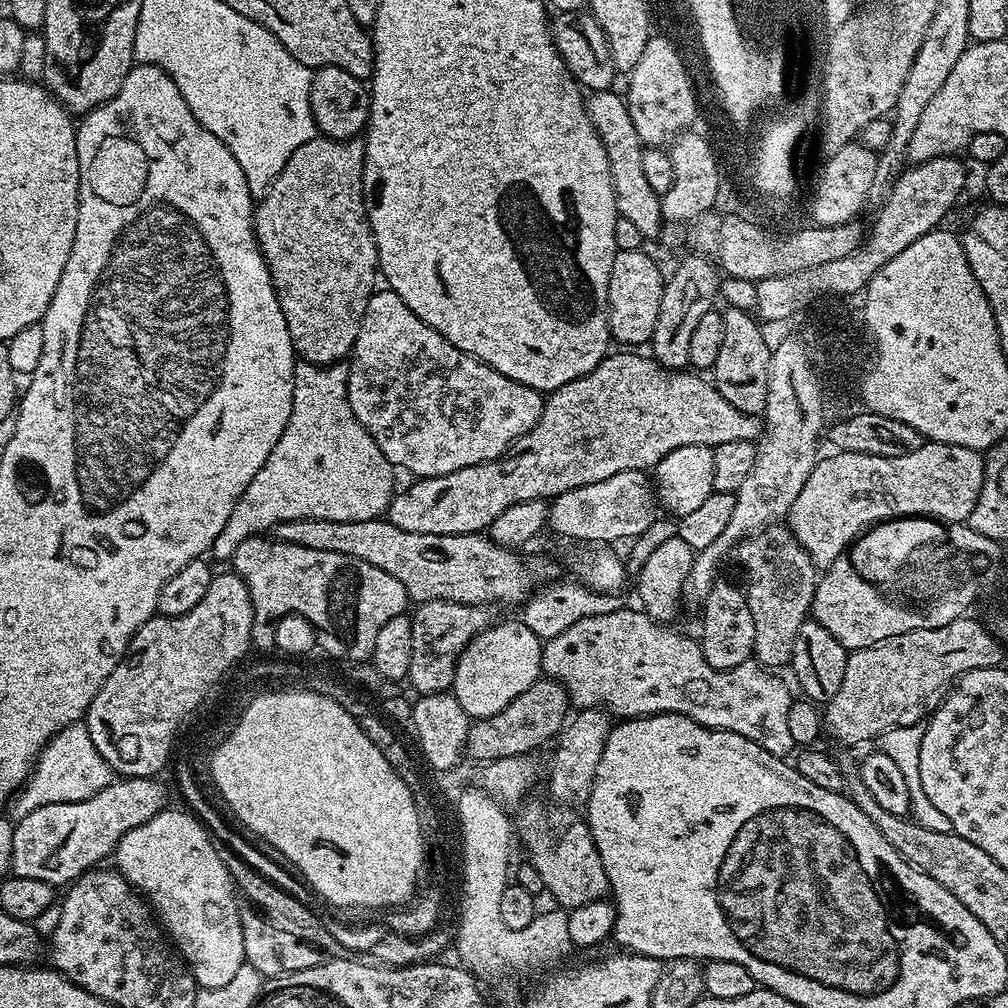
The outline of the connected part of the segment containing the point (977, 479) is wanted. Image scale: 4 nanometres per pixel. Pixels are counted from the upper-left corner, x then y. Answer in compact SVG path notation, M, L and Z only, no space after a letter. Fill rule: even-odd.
M925 442L922 447L912 452L904 452L901 456L890 458L839 450L831 454L833 456L828 456L825 460L824 457L817 459L814 470L810 470L810 478L806 478L806 486L802 486L798 498L794 498L792 508L786 517L786 523L791 528L794 538L804 547L806 554L820 570L845 555L861 533L867 532L873 525L884 520L922 516L941 522L967 521L970 510L974 510L974 502L978 502L978 494L985 482L983 455L966 446Z

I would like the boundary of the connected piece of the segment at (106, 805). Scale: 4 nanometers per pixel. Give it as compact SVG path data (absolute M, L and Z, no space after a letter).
M130 776L113 779L111 784L86 798L82 802L66 802L65 804L51 804L38 806L30 814L19 817L14 824L14 854L12 855L11 875L22 878L38 878L38 882L46 882L53 886L71 885L85 872L95 869L104 859L115 853L118 842L130 830L150 822L166 807L164 788L159 779L147 776Z

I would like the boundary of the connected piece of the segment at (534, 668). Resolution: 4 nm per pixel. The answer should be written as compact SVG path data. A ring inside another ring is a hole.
M519 619L505 624L493 623L479 632L464 647L464 653L456 663L451 693L473 721L485 720L498 710L506 710L518 694L530 690L543 673L543 648L540 638Z

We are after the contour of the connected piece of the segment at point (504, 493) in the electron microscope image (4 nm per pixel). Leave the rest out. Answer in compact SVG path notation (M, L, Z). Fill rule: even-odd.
M616 350L604 357L604 361L594 370L590 370L590 374L586 374L582 378L578 378L574 382L568 382L564 386L559 387L556 392L551 393L544 401L544 409L538 418L538 422L533 428L520 436L515 444L496 460L490 462L482 462L478 466L466 466L462 470L454 470L454 474L442 474L441 476L425 476L417 479L416 484L409 486L405 492L397 491L391 502L388 504L386 519L394 526L398 526L398 530L406 530L410 534L470 534L471 532L483 533L494 522L494 518L498 518L498 514L502 514L502 510L507 510L509 506L514 506L518 502L530 502L531 500L551 501L553 498L562 495L564 492L574 490L575 487L588 486L591 483L602 482L603 479L610 478L611 475L619 474L623 471L638 471L655 469L660 460L666 458L671 451L677 450L678 447L694 446L706 447L715 450L718 445L726 442L738 442L739 440L755 441L762 432L762 420L760 416L751 416L745 412L739 412L734 406L730 406L730 402L726 402L726 398L722 398L722 394L716 389L715 383L703 380L703 375L693 374L688 370L669 370L660 365L657 360L653 360L651 355L644 354L639 356L636 350Z

